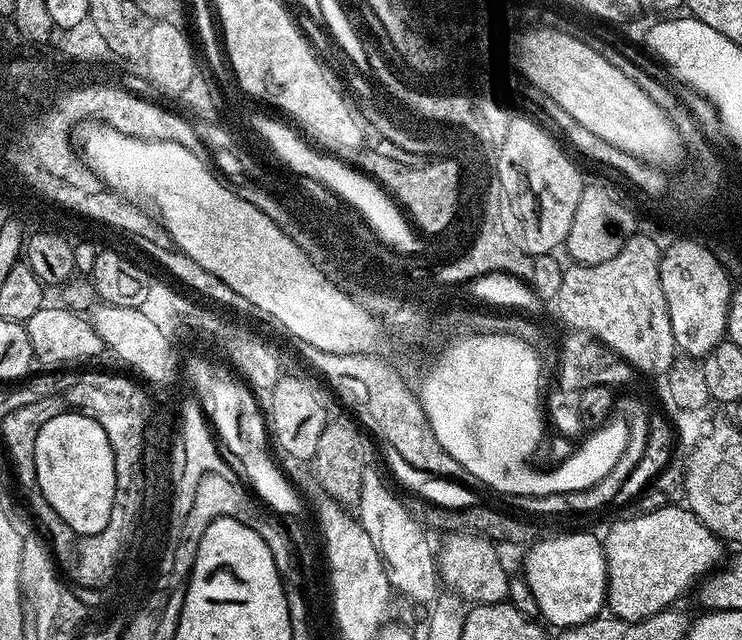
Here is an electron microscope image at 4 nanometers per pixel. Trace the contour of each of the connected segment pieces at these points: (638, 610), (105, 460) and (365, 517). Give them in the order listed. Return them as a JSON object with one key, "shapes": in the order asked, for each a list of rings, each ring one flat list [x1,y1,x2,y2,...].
{"shapes":[[[684,506,641,511,640,516,620,520,603,537,604,557,608,567,608,595,606,608,611,615,626,622,638,622,654,614,671,609,679,596,695,589,705,576,721,563,725,545,693,512]],[[63,412,42,430,34,442,34,470,47,502,76,536,101,535,110,522,116,489,116,463,110,438,84,412]],[[369,466,362,478,362,494,356,505,356,514,360,524,370,534,370,540,379,556,384,560,384,573,388,583,402,596,415,605,430,606,440,593,438,562,434,557,434,548,424,540,426,534,423,525,408,512,407,508,388,489,388,484]]]}

